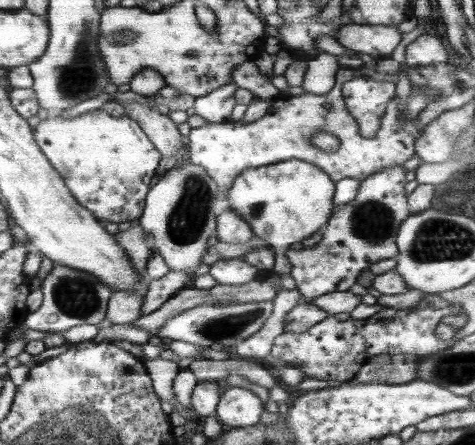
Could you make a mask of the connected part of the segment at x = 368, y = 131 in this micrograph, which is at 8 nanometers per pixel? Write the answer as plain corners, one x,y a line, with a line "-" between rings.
355,77
343,84
341,93
345,107
361,125
361,133
373,138
379,130
386,106
395,99
396,85
373,78

